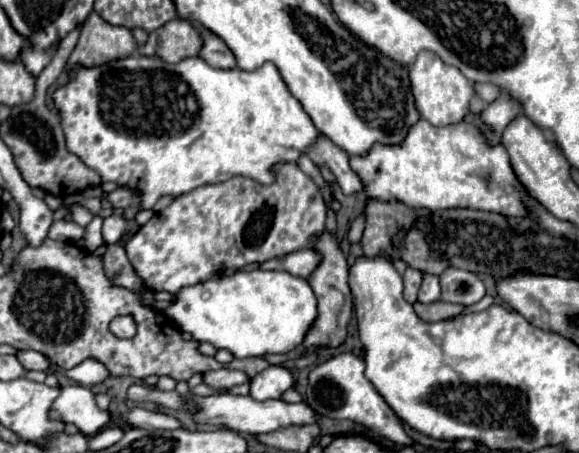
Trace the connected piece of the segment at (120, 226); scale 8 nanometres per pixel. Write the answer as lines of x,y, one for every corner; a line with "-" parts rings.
110,215
104,219
104,227
102,227
102,237
104,241
110,245
110,243
116,243
126,231
126,219
122,215

